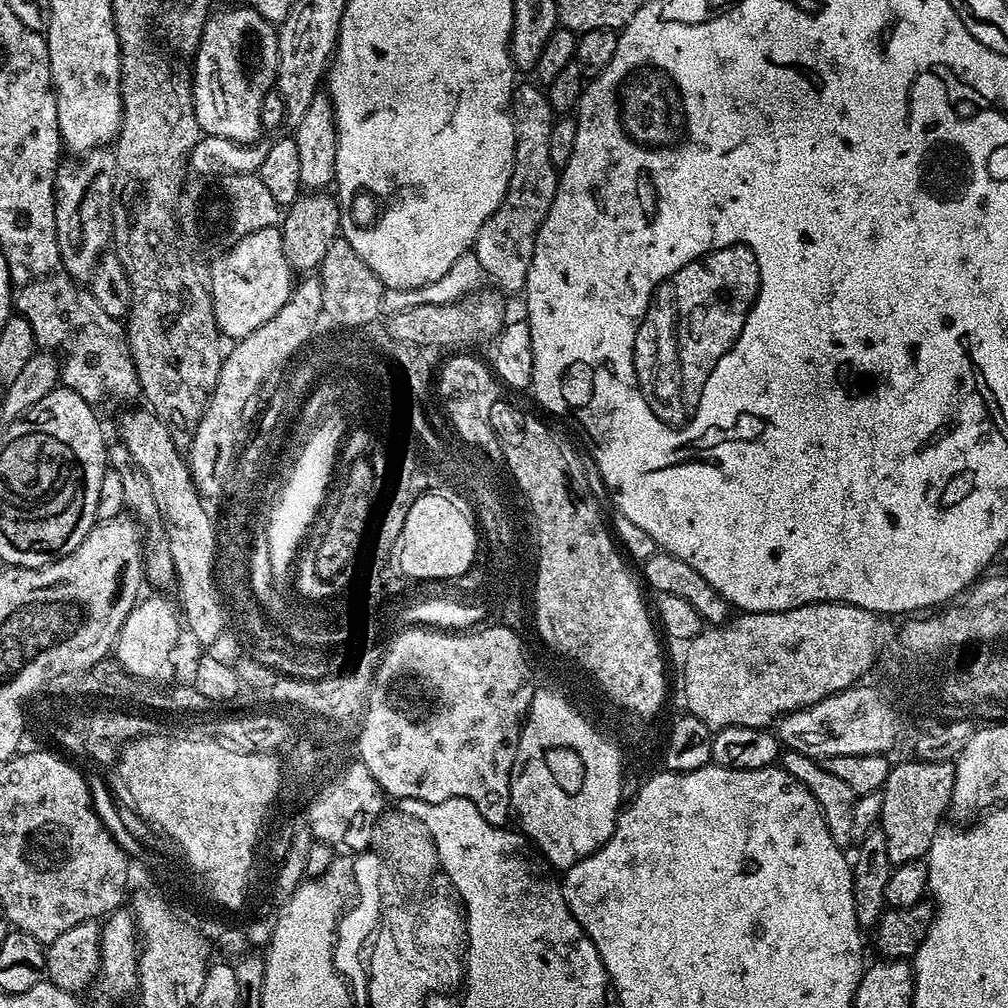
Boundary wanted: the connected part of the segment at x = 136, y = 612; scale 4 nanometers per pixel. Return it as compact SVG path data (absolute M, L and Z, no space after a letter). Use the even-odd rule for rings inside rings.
M156 594L160 596L152 596L141 599L133 608L132 613L126 618L126 622L120 627L120 635L116 637L114 645L114 659L129 672L130 675L137 678L141 682L147 680L166 680L172 679L172 651L176 648L176 639L180 636L180 628L182 632L182 620L178 615L178 608L175 603L172 604L164 597L164 594Z

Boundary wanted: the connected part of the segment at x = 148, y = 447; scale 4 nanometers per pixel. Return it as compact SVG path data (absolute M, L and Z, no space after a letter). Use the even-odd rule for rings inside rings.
M143 410L144 412L128 412L125 414L124 417L120 420L120 436L118 436L119 443L124 444L127 450L130 450L130 454L134 456L134 461L137 462L138 466L142 468L144 474L146 474L147 478L150 480L151 489L154 490L154 501L156 501L158 506L158 514L161 516L161 522L164 528L164 534L168 538L169 546L170 546L170 553L171 557L173 558L174 562L174 570L176 571L175 576L175 585L177 587L180 586L180 600L178 599L179 607L182 609L182 620L183 623L186 625L187 631L188 628L191 634L202 644L212 644L214 643L220 636L224 624L226 628L226 617L221 614L220 609L218 609L216 605L216 595L213 595L212 589L212 577L211 570L213 569L213 549L216 546L216 537L213 535L213 531L216 529L217 525L214 523L214 516L213 513L208 513L209 506L206 503L204 497L201 496L198 489L195 486L195 480L192 477L192 472L189 468L189 461L186 459L185 453L175 448L174 441L170 436L170 430L167 426L156 416L151 410Z

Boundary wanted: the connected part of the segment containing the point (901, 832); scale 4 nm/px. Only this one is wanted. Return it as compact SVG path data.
M915 758L904 760L901 764L893 763L889 767L888 776L882 785L882 810L878 827L886 836L886 854L890 854L890 862L893 866L919 860L928 853L930 846L936 841L937 832L941 831L940 819L949 811L955 773L955 763L926 762Z

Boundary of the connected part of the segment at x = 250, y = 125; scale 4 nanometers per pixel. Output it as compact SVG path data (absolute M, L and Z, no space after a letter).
M228 8L209 16L205 23L199 48L194 53L196 70L190 74L193 106L196 108L201 133L209 136L230 138L239 144L254 144L265 131L262 114L263 102L268 92L273 91L278 74L278 38L280 33L273 21L267 20L253 8Z

